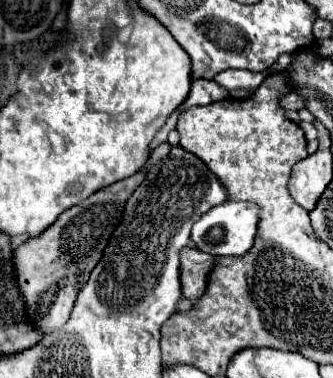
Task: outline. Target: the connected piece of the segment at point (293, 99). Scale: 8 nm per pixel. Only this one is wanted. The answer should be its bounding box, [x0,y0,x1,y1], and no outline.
[281,93,305,111]

